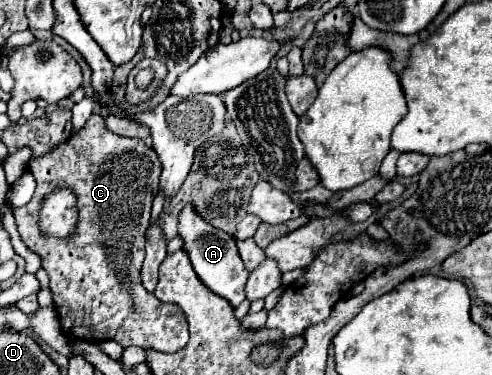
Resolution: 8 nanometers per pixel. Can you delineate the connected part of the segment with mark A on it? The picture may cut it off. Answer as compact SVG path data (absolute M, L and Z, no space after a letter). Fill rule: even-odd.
M186 204L178 216L178 236L184 240L184 250L190 256L190 262L194 266L194 272L198 274L198 278L218 296L226 298L234 308L246 298L244 286L248 280L248 270L244 268L244 262L236 250L236 240L214 228L212 224L208 224L194 208L194 204Z

